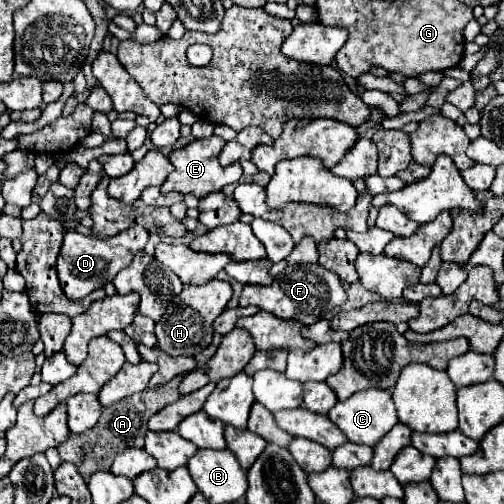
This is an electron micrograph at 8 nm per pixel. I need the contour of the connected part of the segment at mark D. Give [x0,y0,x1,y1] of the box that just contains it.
[57,226,149,300]

